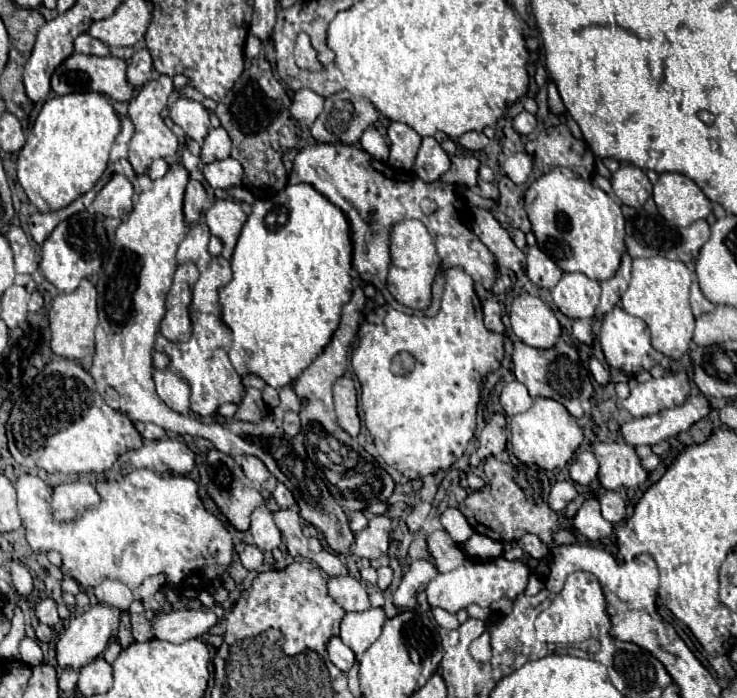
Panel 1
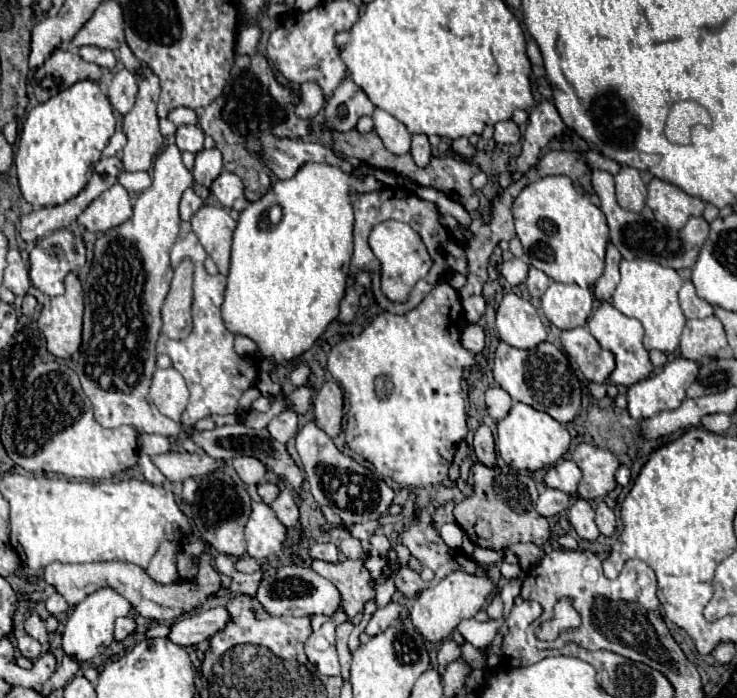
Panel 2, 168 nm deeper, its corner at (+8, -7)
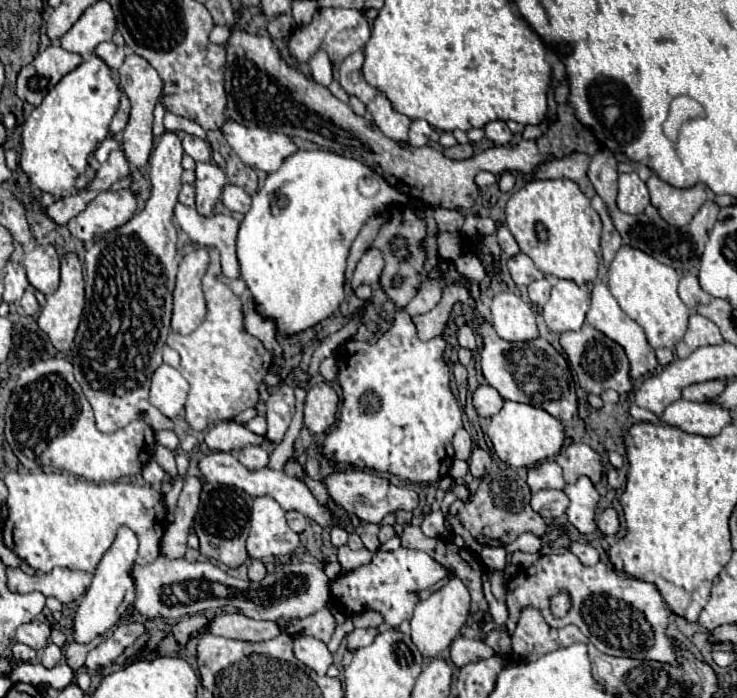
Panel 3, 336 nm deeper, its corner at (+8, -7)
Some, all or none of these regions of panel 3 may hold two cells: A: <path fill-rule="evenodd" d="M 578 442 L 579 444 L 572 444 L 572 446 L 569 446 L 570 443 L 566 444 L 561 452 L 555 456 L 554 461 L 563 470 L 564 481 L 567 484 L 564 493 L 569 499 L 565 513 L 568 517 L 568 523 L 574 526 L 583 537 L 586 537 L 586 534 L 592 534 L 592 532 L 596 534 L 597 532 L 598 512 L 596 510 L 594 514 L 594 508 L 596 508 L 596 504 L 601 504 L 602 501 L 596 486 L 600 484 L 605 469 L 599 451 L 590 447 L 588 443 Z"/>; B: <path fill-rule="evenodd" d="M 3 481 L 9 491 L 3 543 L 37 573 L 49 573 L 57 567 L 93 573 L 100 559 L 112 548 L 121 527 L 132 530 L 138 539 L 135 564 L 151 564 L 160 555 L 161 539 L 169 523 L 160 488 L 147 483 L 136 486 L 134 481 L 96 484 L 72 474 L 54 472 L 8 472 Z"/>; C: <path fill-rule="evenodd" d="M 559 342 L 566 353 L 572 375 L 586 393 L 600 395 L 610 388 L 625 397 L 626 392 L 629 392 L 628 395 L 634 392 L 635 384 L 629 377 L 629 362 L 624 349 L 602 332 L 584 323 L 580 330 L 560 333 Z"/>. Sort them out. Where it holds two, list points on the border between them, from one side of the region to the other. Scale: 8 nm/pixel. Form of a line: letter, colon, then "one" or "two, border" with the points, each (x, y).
A: two, border (567, 484), (585, 475), (595, 487)
B: one
C: one

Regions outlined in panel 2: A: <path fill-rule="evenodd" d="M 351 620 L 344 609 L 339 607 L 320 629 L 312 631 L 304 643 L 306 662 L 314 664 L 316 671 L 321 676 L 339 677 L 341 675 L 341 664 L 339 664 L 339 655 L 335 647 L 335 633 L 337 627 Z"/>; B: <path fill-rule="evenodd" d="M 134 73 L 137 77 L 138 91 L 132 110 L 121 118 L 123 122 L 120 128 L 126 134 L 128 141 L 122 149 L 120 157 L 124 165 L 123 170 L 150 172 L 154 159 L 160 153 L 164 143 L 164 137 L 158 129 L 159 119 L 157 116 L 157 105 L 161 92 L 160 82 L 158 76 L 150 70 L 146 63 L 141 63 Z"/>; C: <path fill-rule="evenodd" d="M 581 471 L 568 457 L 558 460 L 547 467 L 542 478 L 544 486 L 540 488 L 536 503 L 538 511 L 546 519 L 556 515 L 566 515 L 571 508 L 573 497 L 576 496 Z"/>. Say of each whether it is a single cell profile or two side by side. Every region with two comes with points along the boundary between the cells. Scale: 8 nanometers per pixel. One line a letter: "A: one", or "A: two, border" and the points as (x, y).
A: one
B: one
C: two, border (544, 486), (560, 489), (572, 497)

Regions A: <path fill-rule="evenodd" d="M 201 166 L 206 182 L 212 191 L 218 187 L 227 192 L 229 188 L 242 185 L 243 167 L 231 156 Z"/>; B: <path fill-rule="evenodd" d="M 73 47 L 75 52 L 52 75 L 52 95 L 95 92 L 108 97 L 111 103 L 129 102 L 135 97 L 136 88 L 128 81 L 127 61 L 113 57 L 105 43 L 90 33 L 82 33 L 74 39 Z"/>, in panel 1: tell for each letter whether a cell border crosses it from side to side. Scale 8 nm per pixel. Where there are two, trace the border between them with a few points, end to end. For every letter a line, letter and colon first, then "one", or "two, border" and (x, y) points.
A: one
B: two, border (74, 52), (96, 54), (98, 56), (110, 55)

